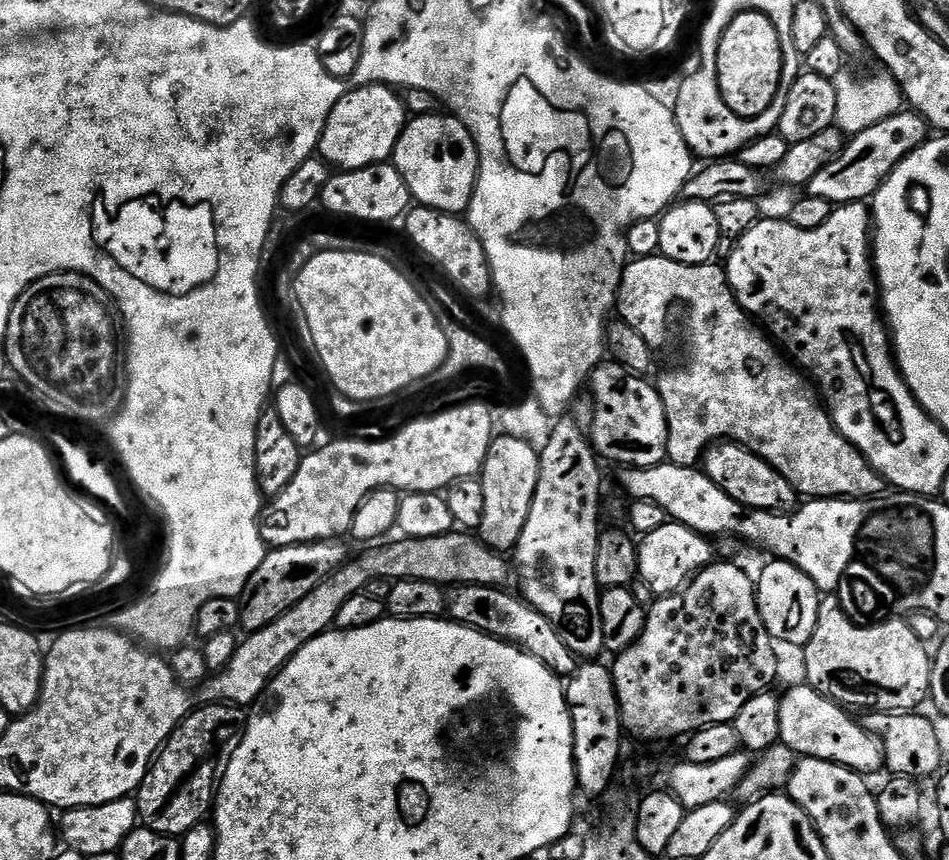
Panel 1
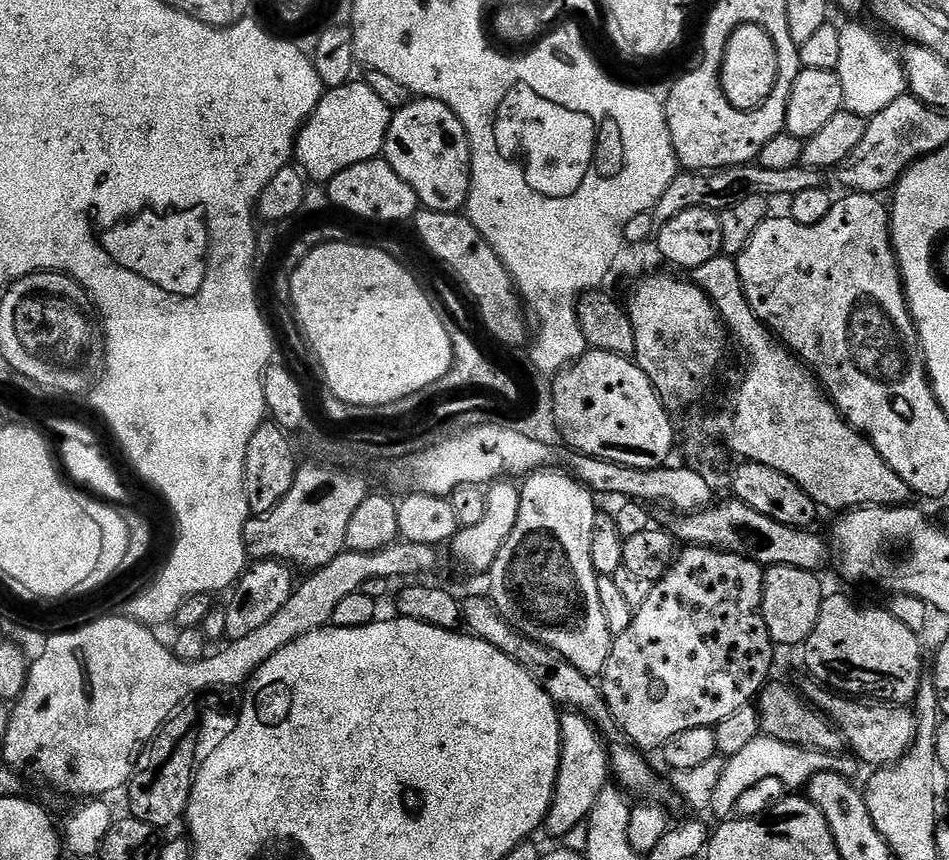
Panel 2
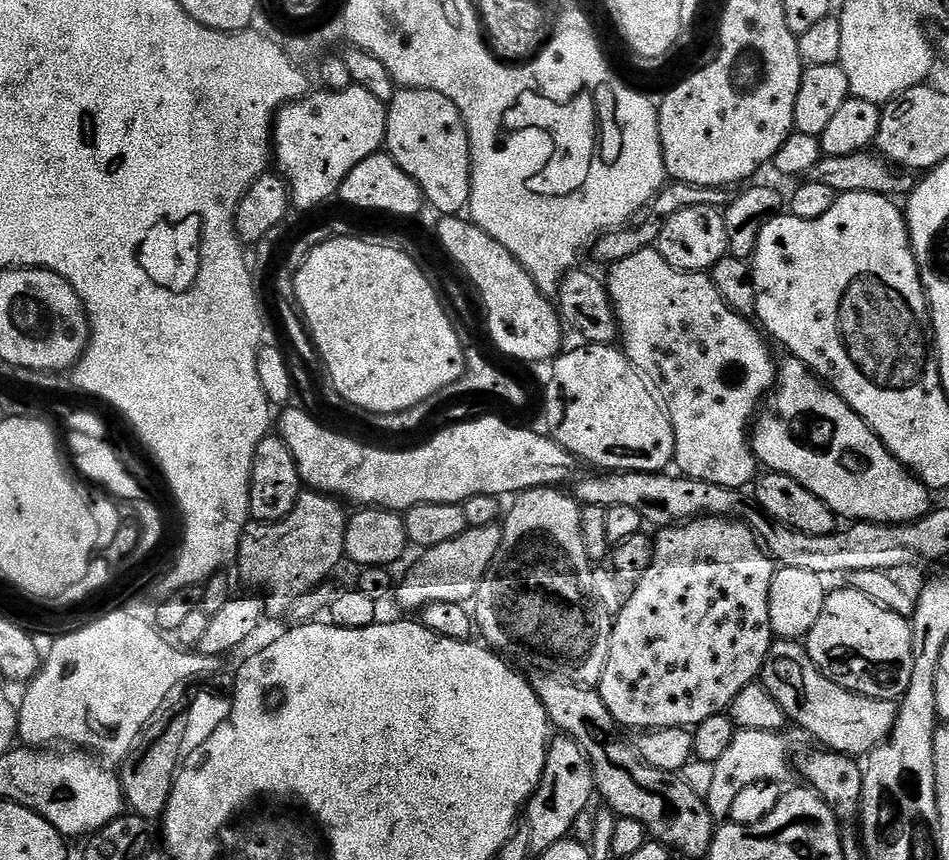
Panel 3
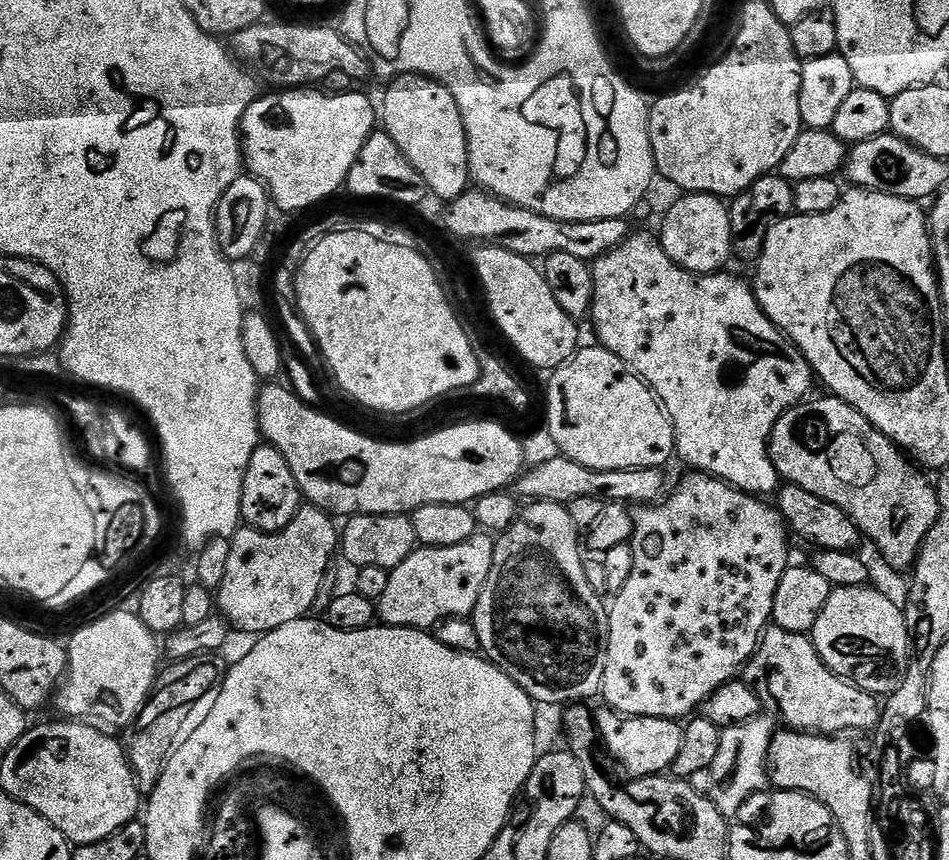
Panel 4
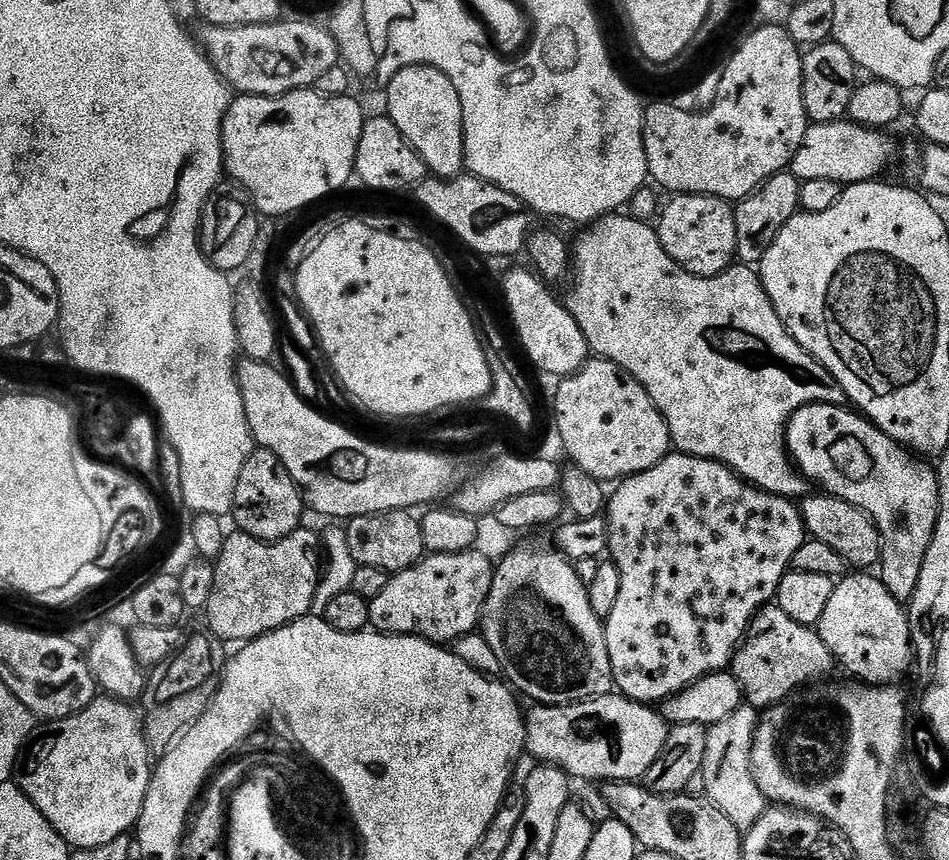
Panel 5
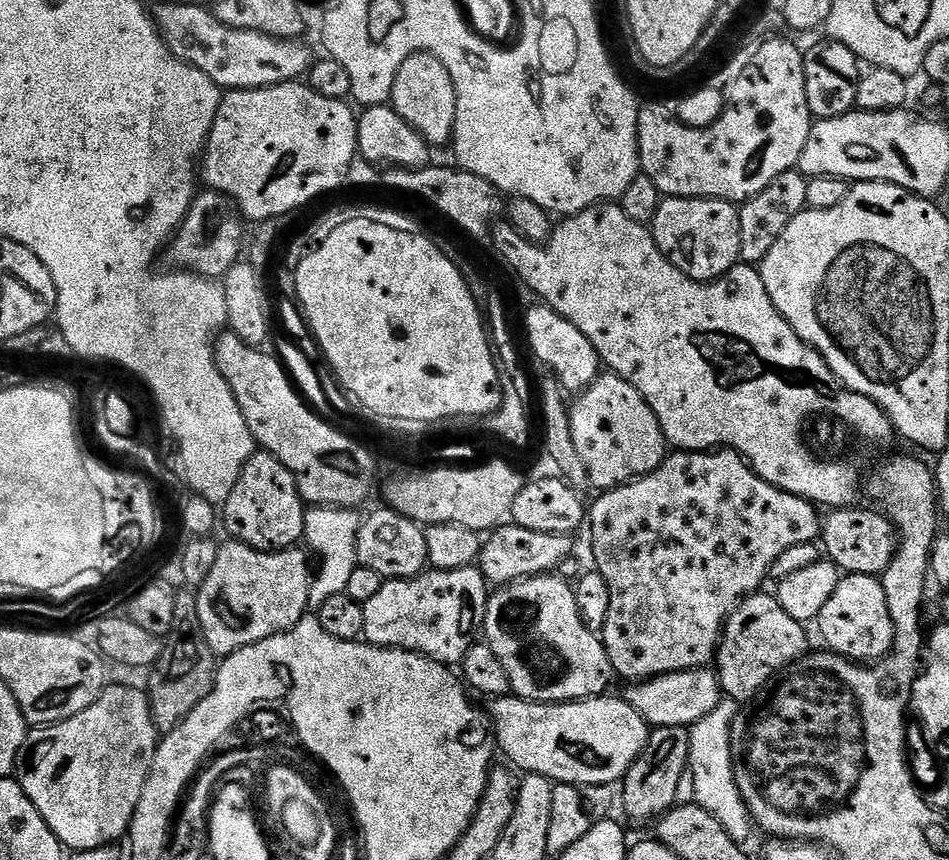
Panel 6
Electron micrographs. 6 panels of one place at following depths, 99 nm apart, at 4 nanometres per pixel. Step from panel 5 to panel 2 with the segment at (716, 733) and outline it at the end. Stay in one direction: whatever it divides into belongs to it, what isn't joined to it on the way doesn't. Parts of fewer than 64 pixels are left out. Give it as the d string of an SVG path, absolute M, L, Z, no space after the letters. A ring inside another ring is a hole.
M758 735L754 742L749 742L739 754L727 757L722 778L718 787L714 789L714 798L710 805L710 812L717 816L717 821L723 822L733 815L732 812L740 804L740 799L751 788L764 784L767 780L777 780L780 784L792 788L788 790L800 790L818 774L833 772L839 776L856 778L862 771L862 765L851 754L837 754L835 752L819 752L817 748L800 748L790 742L778 742L778 738L770 738L766 735Z

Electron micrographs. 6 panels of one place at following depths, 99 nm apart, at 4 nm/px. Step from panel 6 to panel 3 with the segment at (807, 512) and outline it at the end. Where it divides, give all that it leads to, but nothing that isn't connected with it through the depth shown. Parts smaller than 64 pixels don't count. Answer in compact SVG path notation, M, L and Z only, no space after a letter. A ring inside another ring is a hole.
M697 516L694 520L687 520L685 524L673 524L672 527L663 529L655 537L650 566L641 574L640 579L635 581L633 588L636 589L629 596L627 593L626 599L620 605L620 611L615 613L612 621L608 665L606 670L602 670L598 691L602 702L606 702L606 710L610 710L617 725L621 729L640 728L636 730L691 729L697 724L706 722L706 718L727 713L738 698L738 694L742 694L746 686L757 683L760 671L764 669L768 651L773 646L774 637L770 626L770 582L776 570L777 565L756 539L756 533L742 520L727 516Z

